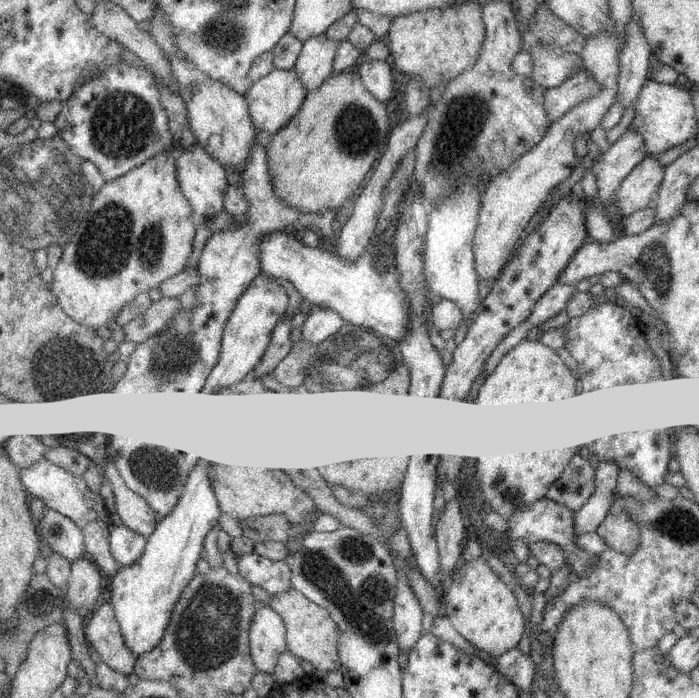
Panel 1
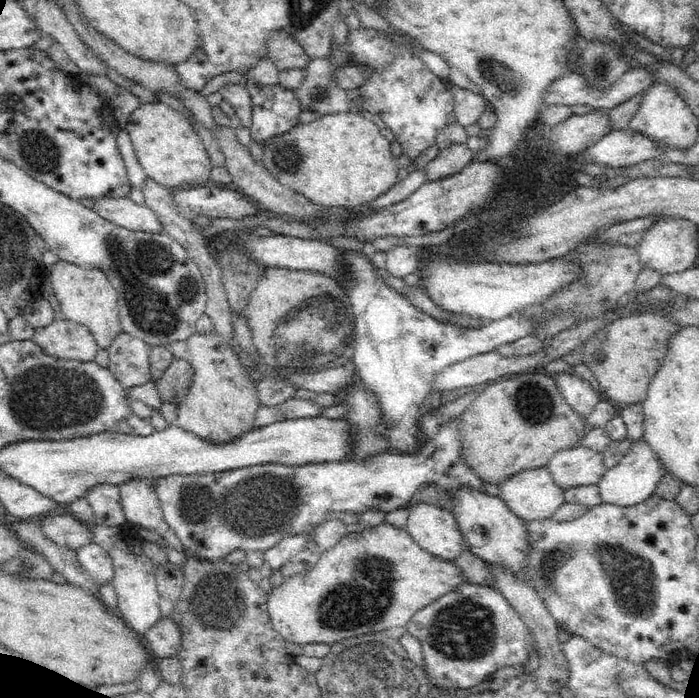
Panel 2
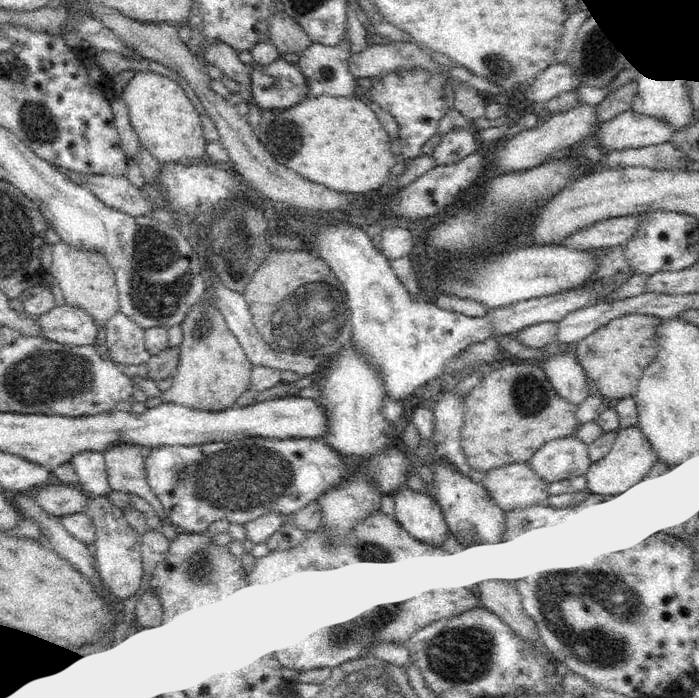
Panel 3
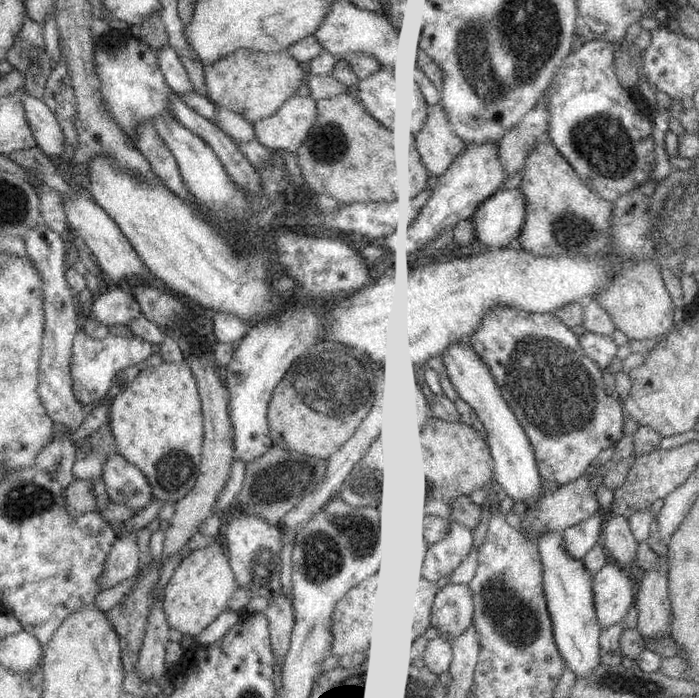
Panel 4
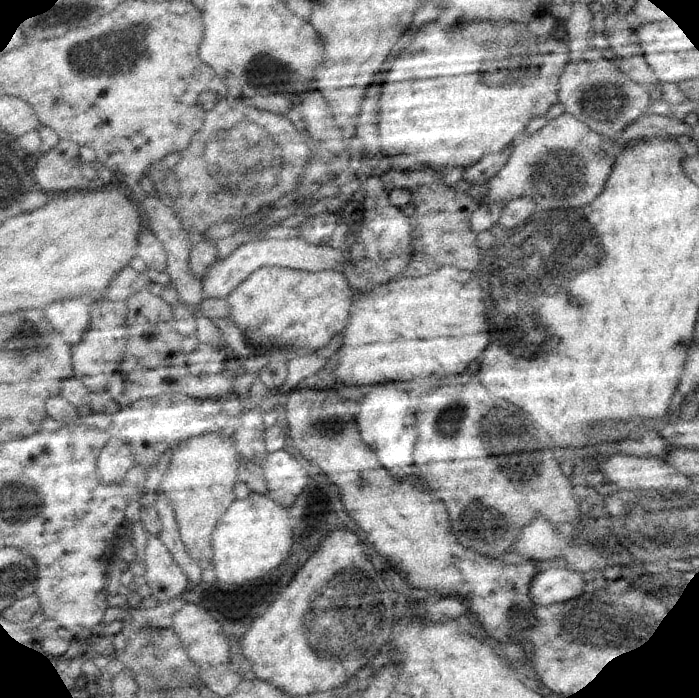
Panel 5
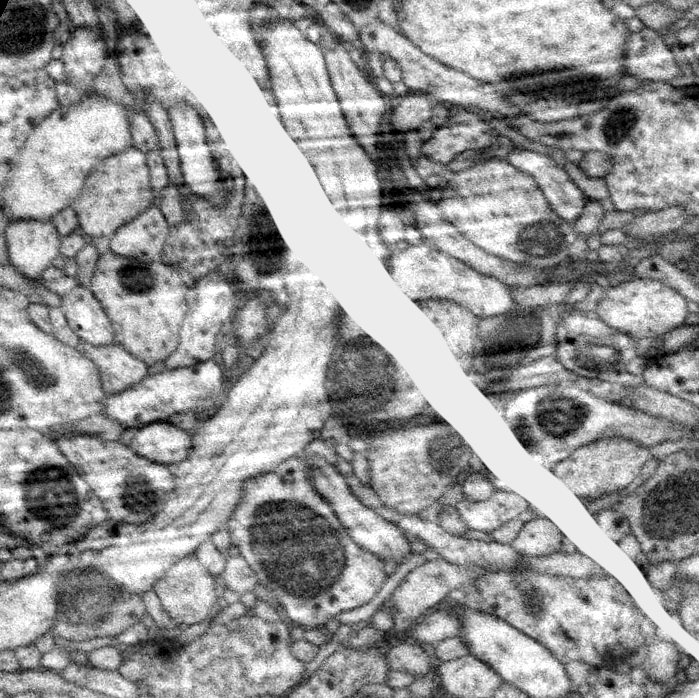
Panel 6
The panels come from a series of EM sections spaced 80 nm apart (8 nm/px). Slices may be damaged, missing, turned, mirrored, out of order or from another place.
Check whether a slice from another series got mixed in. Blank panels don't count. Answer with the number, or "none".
5

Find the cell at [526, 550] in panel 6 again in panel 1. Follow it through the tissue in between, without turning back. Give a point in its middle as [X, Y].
[269, 639]

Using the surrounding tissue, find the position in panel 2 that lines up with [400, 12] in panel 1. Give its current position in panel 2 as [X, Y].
[648, 397]

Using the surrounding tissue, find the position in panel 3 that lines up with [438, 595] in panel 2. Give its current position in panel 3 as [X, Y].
[436, 614]

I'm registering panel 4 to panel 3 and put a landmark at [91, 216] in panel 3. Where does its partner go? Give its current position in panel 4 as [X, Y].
[306, 631]

